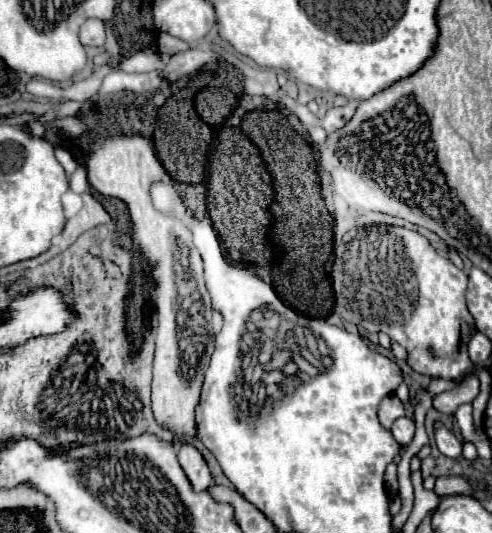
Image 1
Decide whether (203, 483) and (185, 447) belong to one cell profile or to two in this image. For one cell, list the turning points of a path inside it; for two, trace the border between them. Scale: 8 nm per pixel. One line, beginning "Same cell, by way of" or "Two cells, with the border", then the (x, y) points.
Same cell, by way of (197, 481)

